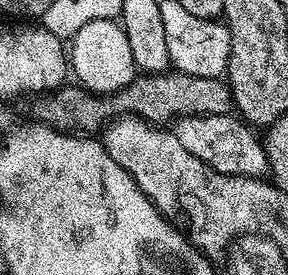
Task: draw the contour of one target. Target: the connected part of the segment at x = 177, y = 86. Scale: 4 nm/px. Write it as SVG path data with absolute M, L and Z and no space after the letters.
M179 72L144 74L135 78L126 89L107 96L91 94L79 84L65 84L37 102L40 103L36 106L36 114L41 123L84 136L103 131L107 123L121 116L135 116L153 124L168 124L177 118L227 114L233 109L232 88L223 77L207 78Z

